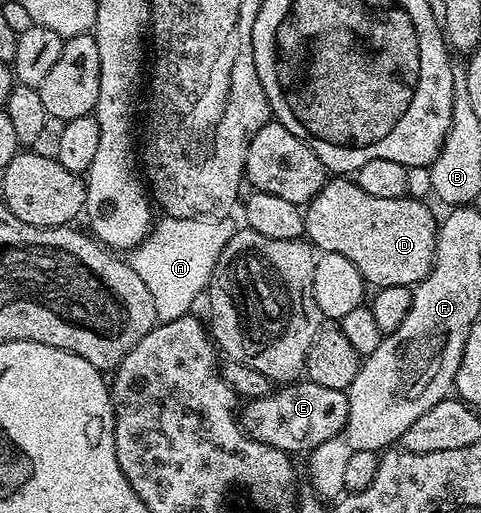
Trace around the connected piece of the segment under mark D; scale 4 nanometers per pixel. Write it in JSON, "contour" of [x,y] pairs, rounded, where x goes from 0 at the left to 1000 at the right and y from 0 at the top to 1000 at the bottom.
{"contour":[[[734,347],[678,349],[676,361],[663,370],[663,378],[655,378],[655,386],[647,386],[642,396],[632,400],[634,460],[642,474],[651,478],[653,485],[665,487],[667,491],[686,491],[688,495],[713,495],[713,503],[721,503],[721,511],[732,511],[738,526],[746,526],[746,534],[759,544],[761,556],[773,558],[778,563],[802,561],[805,558],[863,558],[900,524],[913,429],[911,423],[900,423],[898,409],[879,392],[850,388],[852,384],[848,380],[832,382],[830,386],[778,386],[775,380],[746,370],[740,349]]]}

